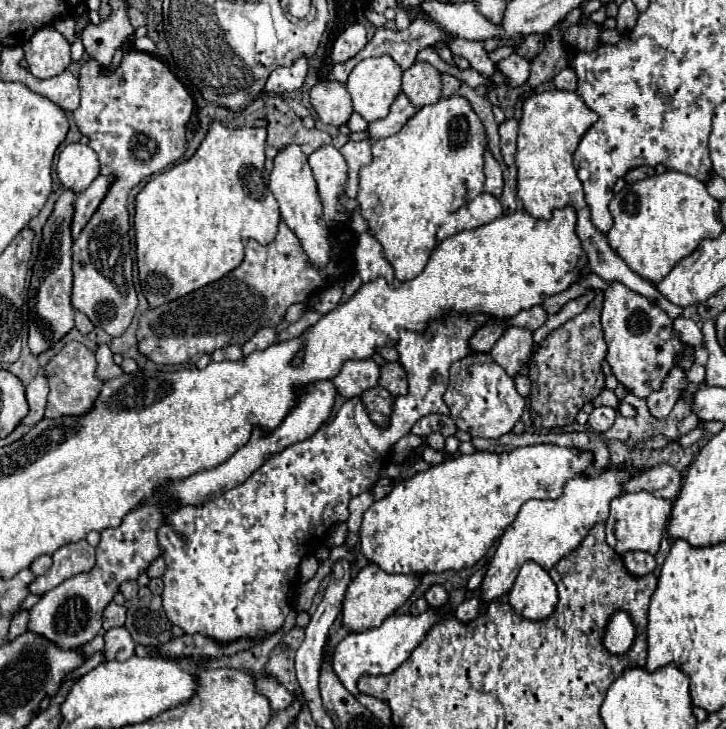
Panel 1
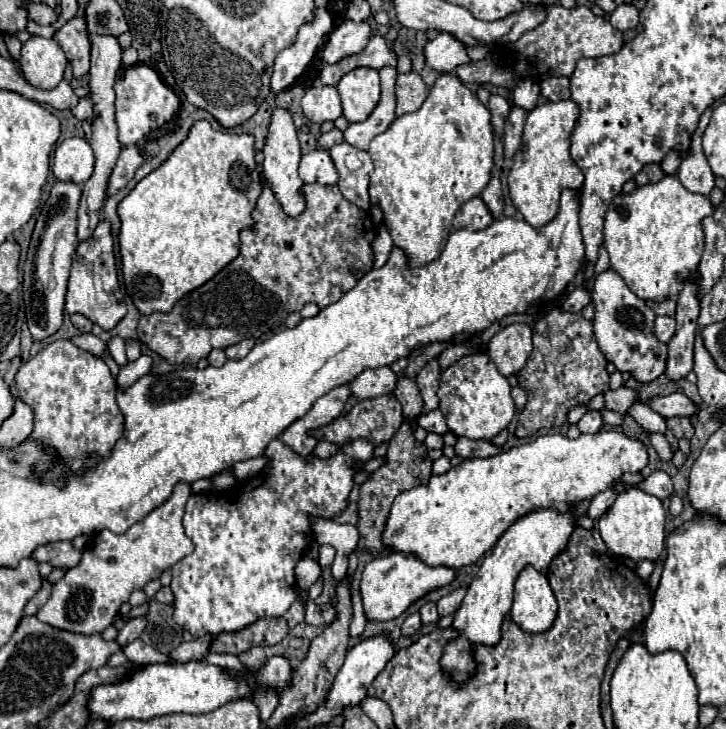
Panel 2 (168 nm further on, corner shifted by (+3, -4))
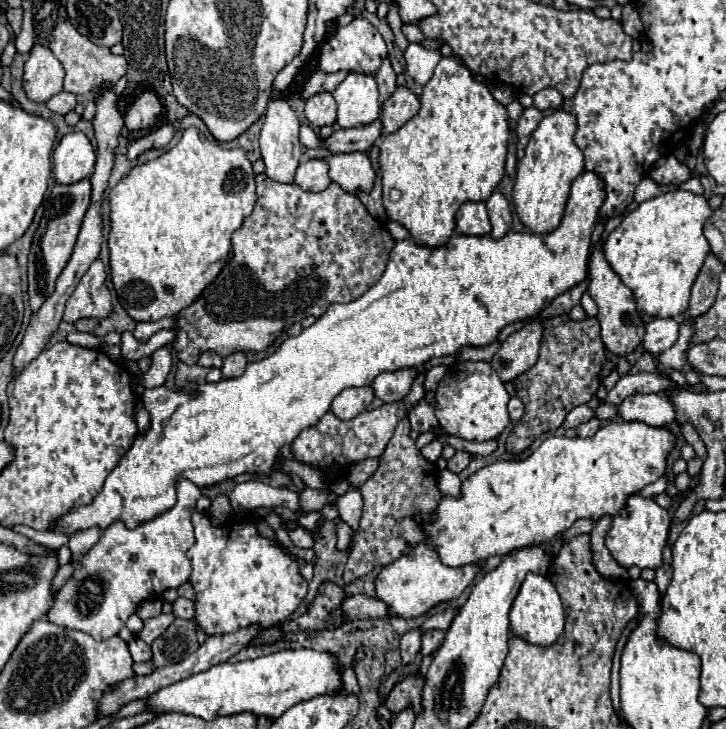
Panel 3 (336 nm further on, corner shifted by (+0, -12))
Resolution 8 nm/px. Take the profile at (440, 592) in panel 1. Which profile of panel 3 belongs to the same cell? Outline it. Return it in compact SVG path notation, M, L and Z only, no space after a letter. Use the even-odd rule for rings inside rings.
M428 630L428 632L422 636L422 650L420 650L420 654L422 654L422 656L434 654L434 652L440 648L442 640L444 640L444 632L442 632L442 630Z

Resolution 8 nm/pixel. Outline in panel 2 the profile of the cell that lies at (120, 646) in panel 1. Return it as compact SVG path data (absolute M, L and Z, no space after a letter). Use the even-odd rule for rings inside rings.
M141 616L141 618L131 618L131 620L119 630L119 636L117 636L115 642L117 642L121 648L125 648L127 644L131 644L133 640L137 640L137 638L141 636L143 628L145 628L145 618L143 618L143 616Z

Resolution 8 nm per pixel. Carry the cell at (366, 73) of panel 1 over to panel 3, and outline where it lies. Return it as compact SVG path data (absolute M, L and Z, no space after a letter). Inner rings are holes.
M348 74L332 92L338 104L336 122L340 128L372 124L380 116L380 100L374 76Z

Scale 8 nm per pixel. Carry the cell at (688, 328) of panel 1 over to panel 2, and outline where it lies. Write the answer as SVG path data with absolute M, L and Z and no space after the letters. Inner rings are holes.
M657 316L655 320L655 336L661 340L661 342L669 342L675 334L675 318L671 316Z

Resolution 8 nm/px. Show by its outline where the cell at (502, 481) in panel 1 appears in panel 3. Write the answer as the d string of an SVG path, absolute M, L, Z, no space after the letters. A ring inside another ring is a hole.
M610 422L606 426L602 426L592 438L568 438L568 436L550 436L546 438L526 460L518 460L518 462L494 462L482 470L478 470L476 474L472 474L468 480L464 480L462 484L462 498L450 498L450 496L444 496L442 502L438 504L436 512L432 516L424 516L424 514L418 514L416 520L418 522L424 522L424 532L428 536L428 542L432 542L434 546L438 546L438 554L442 558L442 562L446 566L464 566L464 564L474 564L474 562L480 562L480 560L486 560L494 554L510 554L510 552L516 552L520 548L526 548L526 546L538 546L538 544L544 544L548 540L552 540L554 536L560 536L564 530L568 530L576 520L580 518L590 518L594 522L598 522L602 516L624 516L624 504L626 500L640 492L646 484L652 484L656 482L660 476L664 476L666 472L666 460L668 460L668 454L672 452L676 444L676 436L664 428L664 426L650 426L650 424L644 424L644 422Z

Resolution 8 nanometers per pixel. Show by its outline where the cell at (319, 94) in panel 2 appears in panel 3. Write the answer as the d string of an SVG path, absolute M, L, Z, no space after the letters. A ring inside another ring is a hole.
M330 92L316 94L306 100L306 118L314 126L332 126L336 120L336 102Z

